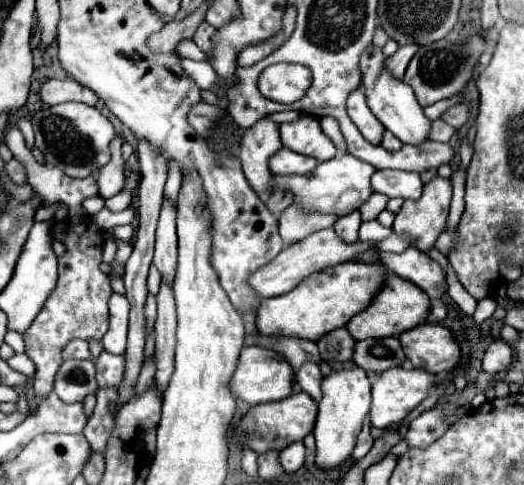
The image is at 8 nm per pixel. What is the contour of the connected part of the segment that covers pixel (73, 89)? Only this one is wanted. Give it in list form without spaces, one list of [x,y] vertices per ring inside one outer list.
[[[65,78],[65,80],[47,80],[45,84],[39,86],[39,96],[45,104],[55,106],[61,102],[69,102],[69,100],[77,100],[89,106],[97,104],[97,94],[93,94],[93,90],[81,86],[79,82]]]

